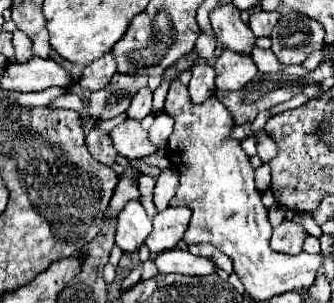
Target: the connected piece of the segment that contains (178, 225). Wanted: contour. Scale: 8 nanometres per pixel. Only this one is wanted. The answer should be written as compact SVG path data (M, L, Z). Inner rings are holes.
M167 207L165 211L153 217L153 231L145 239L145 245L153 255L173 249L189 225L191 209L189 207Z

